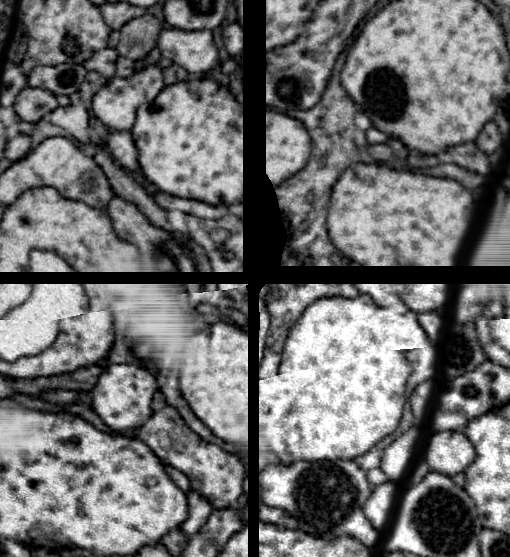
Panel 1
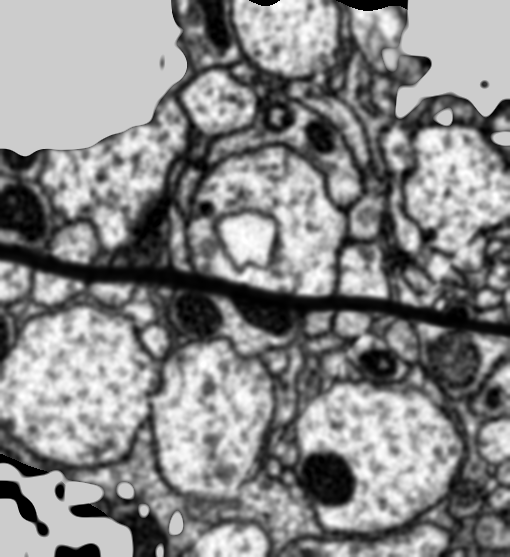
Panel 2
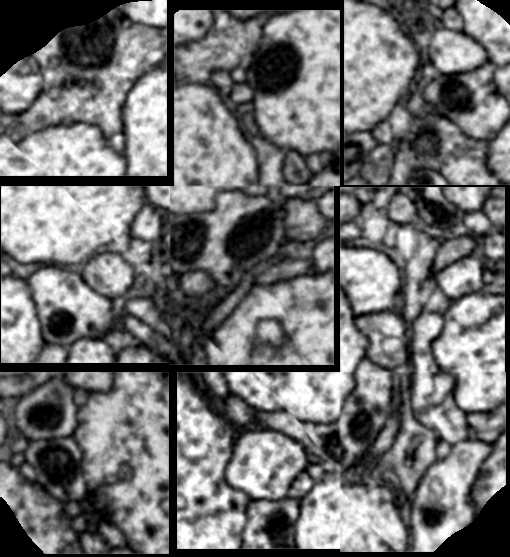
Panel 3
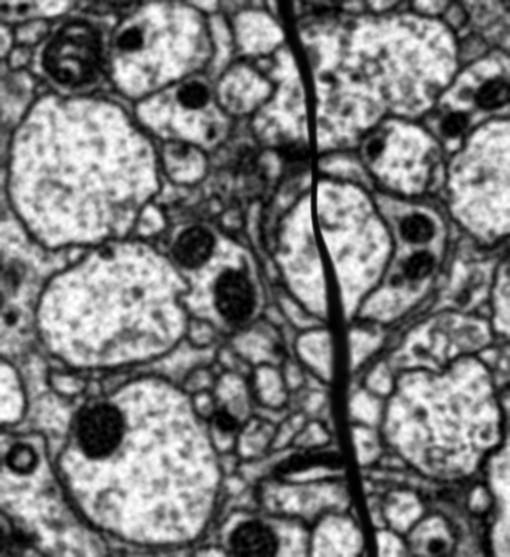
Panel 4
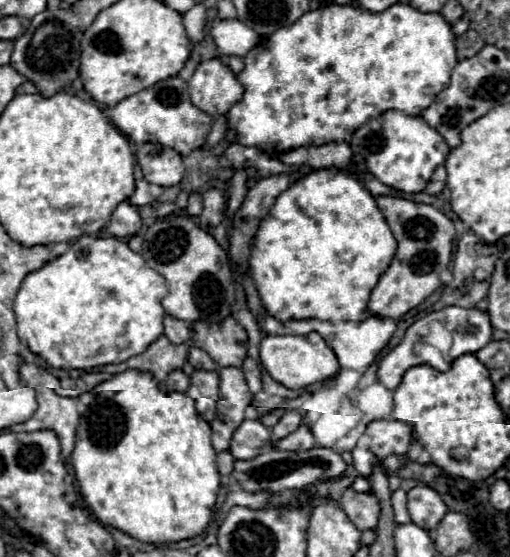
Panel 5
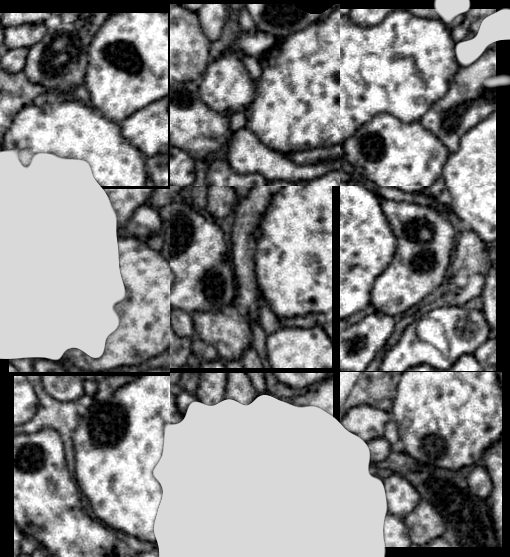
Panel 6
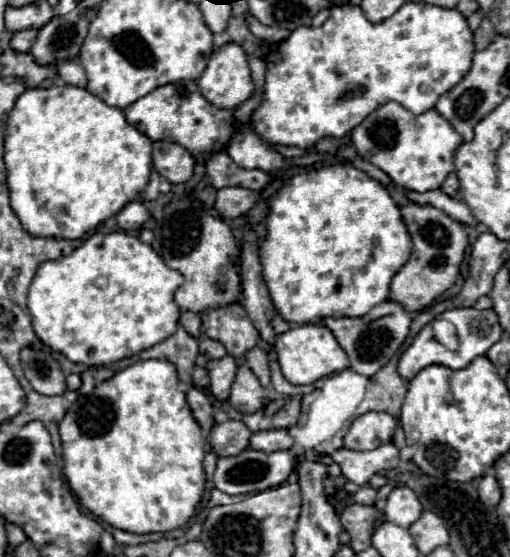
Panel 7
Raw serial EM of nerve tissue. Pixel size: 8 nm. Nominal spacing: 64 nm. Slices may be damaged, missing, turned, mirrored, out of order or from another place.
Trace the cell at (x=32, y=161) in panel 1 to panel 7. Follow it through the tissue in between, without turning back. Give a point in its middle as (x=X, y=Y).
(x=306, y=353)

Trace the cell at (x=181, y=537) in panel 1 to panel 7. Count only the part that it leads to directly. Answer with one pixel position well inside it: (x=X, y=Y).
(x=468, y=6)

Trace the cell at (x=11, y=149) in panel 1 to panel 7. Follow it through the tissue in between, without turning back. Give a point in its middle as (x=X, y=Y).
(x=257, y=358)

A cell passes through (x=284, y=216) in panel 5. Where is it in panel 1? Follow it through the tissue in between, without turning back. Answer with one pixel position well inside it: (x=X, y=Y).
(x=82, y=235)

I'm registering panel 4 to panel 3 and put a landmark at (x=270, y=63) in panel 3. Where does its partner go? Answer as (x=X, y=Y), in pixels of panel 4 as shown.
(x=91, y=434)

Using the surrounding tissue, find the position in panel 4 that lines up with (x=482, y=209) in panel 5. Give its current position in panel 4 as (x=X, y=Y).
(x=480, y=212)

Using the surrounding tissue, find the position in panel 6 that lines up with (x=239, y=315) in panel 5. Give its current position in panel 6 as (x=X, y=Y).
(x=243, y=311)

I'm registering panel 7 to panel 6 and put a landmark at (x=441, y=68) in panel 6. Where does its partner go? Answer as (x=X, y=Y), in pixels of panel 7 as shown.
(x=455, y=59)

